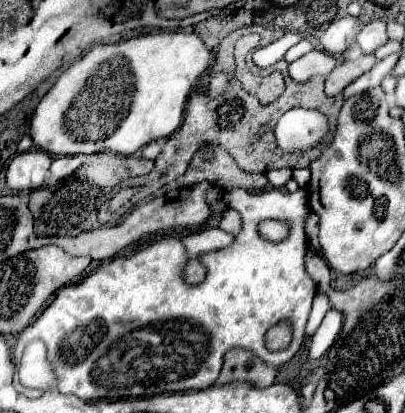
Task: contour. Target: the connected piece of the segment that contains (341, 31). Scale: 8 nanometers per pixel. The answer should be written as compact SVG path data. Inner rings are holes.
M345 16L345 18L331 22L329 28L325 30L325 34L319 38L321 46L331 54L339 54L339 52L347 50L353 40L353 34L355 34L355 22L357 22L357 18L353 18L353 16Z

